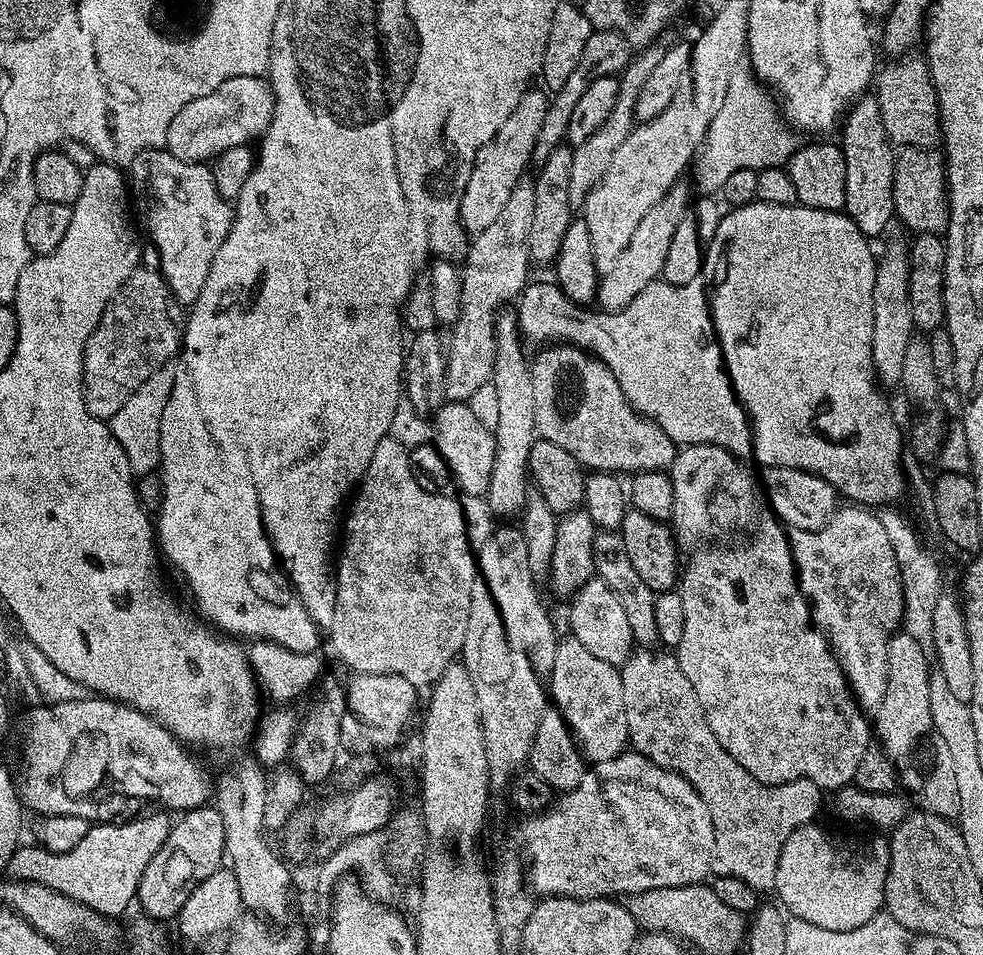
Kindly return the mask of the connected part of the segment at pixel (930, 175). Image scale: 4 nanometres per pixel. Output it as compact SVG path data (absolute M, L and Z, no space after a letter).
M905 148L896 152L894 166L894 206L895 215L912 234L948 231L948 174L944 157L932 148Z

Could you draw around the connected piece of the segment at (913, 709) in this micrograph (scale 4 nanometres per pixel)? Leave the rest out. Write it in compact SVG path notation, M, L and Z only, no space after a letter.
M905 630L897 631L888 644L888 685L880 708L874 717L874 736L878 746L896 768L898 784L905 793L919 793L924 787L925 773L916 765L916 747L924 735L932 732L930 718L930 656Z

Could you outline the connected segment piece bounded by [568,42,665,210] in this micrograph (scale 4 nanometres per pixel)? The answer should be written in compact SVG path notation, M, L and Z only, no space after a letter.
M657 42L648 45L647 48L639 49L633 55L632 61L625 66L624 71L618 77L620 93L610 118L606 118L606 122L602 122L602 126L598 126L598 130L594 130L594 134L590 134L590 138L586 138L586 142L572 148L568 193L570 194L570 206L574 210L583 209L590 190L594 190L600 179L606 174L606 170L610 166L610 158L614 158L614 150L618 150L618 146L622 146L622 142L626 142L626 138L632 132L637 123L636 99L638 98L638 90L646 82L646 78L650 78L654 66L658 66L658 61L662 58L664 50L665 45Z

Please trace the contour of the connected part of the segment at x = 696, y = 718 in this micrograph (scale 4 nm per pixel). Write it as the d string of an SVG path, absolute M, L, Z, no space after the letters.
M636 650L620 668L622 702L626 710L631 747L658 767L668 768L686 777L690 786L695 788L702 798L710 814L710 822L714 826L711 871L716 876L742 878L742 882L757 890L775 889L782 848L786 846L794 830L803 828L817 819L815 816L820 808L822 789L812 780L792 780L789 784L770 785L754 778L754 774L745 770L722 746L722 742L714 738L710 722L706 722L706 714L698 702L698 694L694 694L690 678L682 674L675 655L664 655L668 656L659 656L656 650Z

